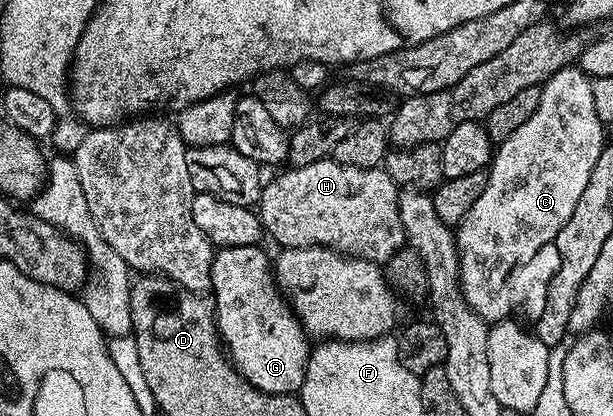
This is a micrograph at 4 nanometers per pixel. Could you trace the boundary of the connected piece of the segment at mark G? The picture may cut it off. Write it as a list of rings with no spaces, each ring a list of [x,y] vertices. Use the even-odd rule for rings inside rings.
[[[259,245],[255,246],[225,246],[217,249],[212,255],[212,285],[210,287],[210,298],[214,303],[214,317],[216,319],[216,331],[220,334],[221,343],[232,363],[236,367],[238,373],[244,378],[244,381],[250,383],[256,390],[261,390],[266,394],[290,394],[295,395],[302,388],[304,383],[304,370],[308,366],[308,356],[310,353],[310,339],[304,332],[303,326],[297,321],[295,314],[292,309],[285,302],[282,297],[275,281],[274,281],[274,270],[270,265],[270,258],[260,251]]]

